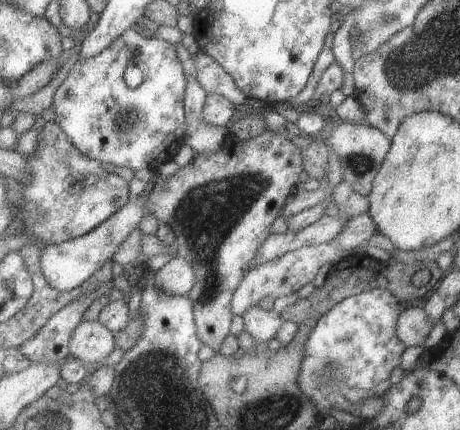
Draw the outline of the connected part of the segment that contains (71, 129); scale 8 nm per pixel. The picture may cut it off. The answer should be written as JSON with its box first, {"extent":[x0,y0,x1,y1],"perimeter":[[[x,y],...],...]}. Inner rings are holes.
{"extent":[53,29,189,171],"perimeter":[[[129,29],[112,42],[104,52],[92,58],[82,58],[80,55],[73,68],[58,88],[53,103],[57,115],[56,121],[70,142],[88,158],[110,163],[118,167],[127,167],[132,171],[158,169],[161,164],[175,161],[176,154],[185,145],[187,130],[187,113],[185,99],[189,86],[189,76],[182,68],[182,60],[176,54],[176,46],[158,38]],[[130,66],[138,67],[142,72],[144,82],[132,88],[126,82],[126,70]]]}

